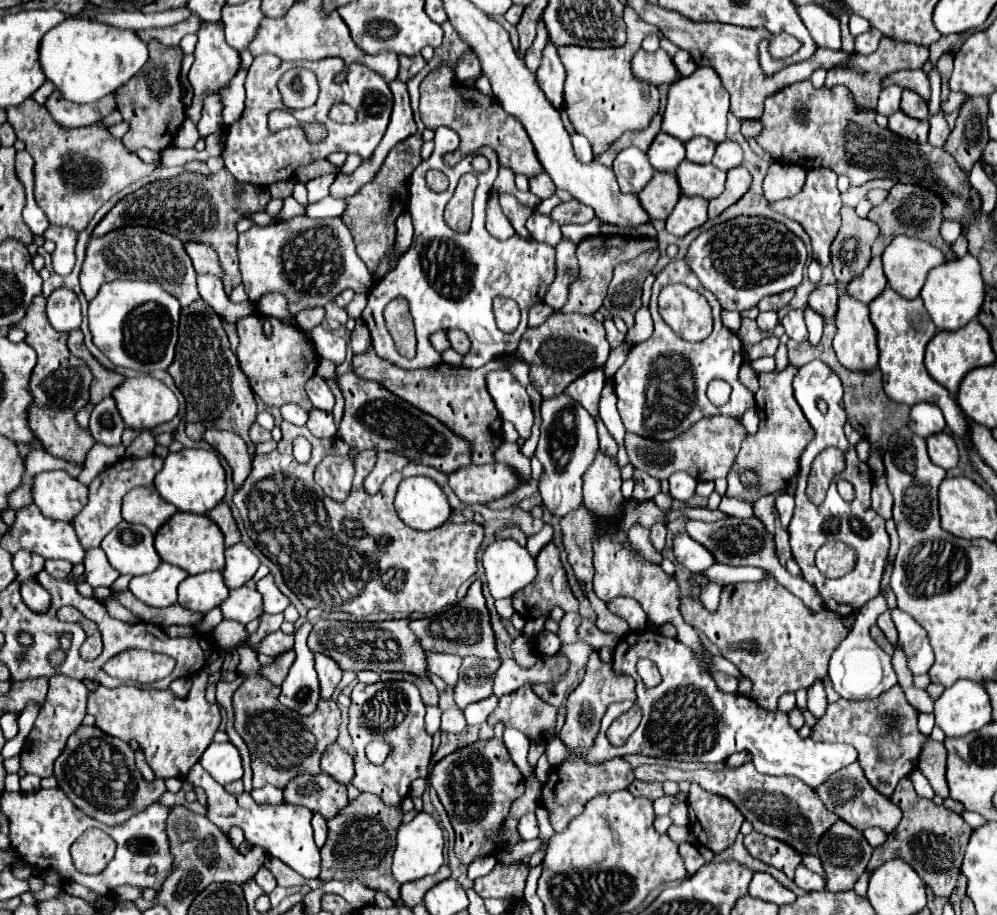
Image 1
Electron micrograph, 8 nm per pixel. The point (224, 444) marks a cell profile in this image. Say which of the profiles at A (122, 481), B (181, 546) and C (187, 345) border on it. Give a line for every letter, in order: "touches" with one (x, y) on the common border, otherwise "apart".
A: apart
B: apart
C: touches (237, 435)

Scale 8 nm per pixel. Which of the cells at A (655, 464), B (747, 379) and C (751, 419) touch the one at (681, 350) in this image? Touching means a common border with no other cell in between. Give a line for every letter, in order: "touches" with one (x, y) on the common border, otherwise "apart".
A: touches (684, 431)
B: touches (740, 379)
C: touches (747, 410)

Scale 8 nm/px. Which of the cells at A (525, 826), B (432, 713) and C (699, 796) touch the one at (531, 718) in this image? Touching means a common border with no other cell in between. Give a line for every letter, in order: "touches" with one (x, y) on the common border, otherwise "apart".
A: apart
B: apart
C: apart

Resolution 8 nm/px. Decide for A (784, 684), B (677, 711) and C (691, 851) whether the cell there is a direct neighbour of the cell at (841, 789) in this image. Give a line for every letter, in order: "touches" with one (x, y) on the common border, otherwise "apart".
A: apart
B: touches (833, 773)
C: apart

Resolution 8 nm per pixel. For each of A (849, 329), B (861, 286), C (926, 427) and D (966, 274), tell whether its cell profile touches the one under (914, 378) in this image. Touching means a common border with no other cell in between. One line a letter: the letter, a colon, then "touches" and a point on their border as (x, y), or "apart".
A: touches (876, 334)
B: touches (878, 295)
C: touches (935, 405)
D: touches (928, 313)

